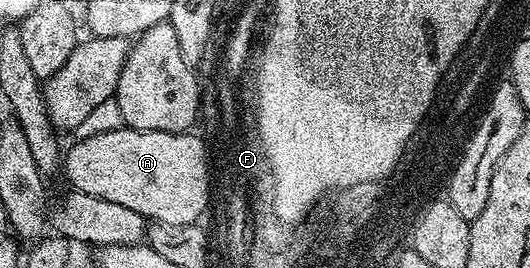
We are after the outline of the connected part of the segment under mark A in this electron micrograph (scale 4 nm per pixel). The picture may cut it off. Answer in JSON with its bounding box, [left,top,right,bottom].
[63,127,211,225]

